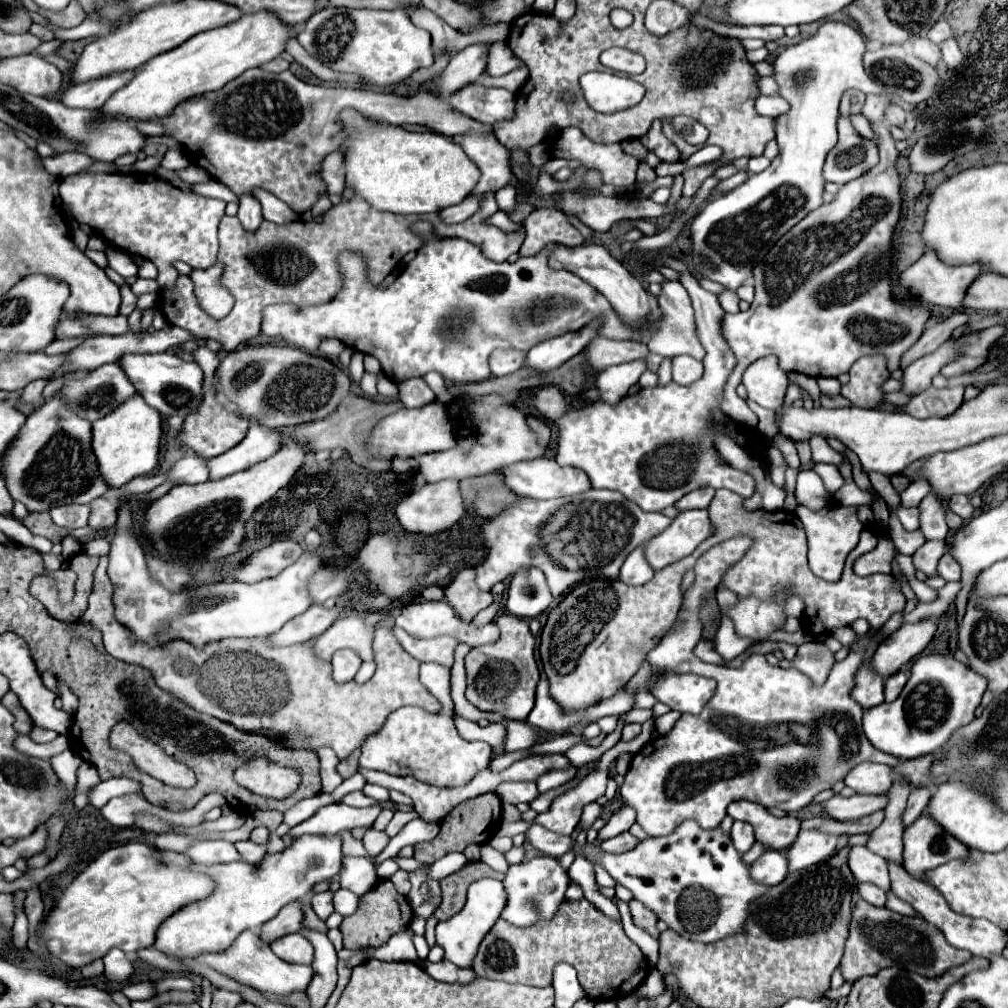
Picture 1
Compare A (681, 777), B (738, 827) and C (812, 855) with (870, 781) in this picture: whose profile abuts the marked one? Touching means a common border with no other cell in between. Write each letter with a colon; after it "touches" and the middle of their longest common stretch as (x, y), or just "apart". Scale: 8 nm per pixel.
A: touches (867, 761)
B: apart
C: apart

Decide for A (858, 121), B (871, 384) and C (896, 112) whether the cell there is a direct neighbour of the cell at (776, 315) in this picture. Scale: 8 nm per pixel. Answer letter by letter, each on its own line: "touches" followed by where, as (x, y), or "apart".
A: touches (869, 123)
B: touches (872, 354)
C: touches (885, 112)

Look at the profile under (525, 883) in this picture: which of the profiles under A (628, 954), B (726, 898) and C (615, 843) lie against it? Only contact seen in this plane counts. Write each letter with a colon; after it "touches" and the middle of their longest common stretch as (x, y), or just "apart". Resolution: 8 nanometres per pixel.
A: touches (535, 922)
B: touches (547, 855)
C: apart

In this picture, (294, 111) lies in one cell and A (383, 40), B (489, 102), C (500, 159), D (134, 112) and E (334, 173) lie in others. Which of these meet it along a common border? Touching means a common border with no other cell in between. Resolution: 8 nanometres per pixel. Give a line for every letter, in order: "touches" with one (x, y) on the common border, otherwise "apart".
A: touches (373, 86)
B: touches (466, 115)
C: touches (477, 134)
D: touches (206, 92)
E: touches (321, 174)

